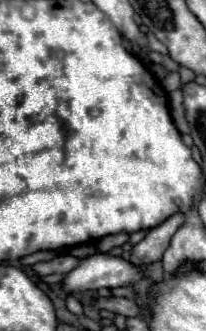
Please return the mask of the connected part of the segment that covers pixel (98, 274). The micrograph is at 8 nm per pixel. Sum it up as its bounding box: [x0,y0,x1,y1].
[61,255,141,293]

